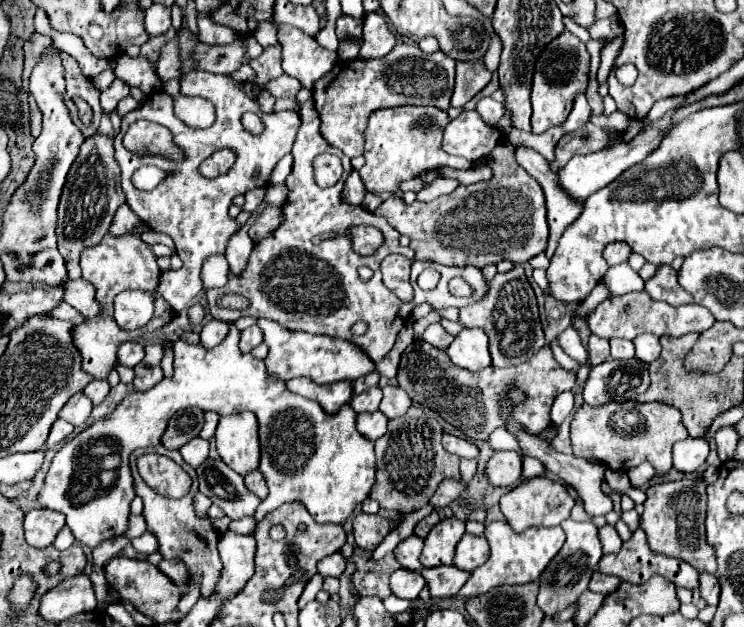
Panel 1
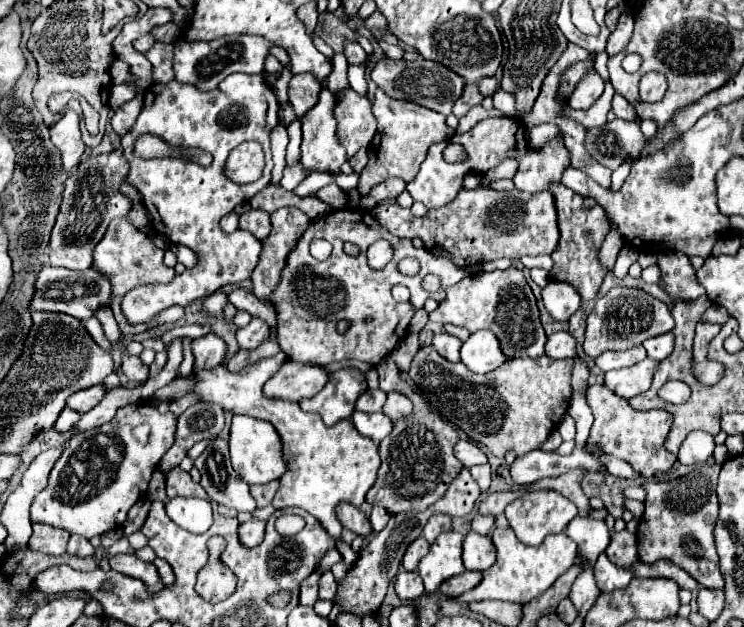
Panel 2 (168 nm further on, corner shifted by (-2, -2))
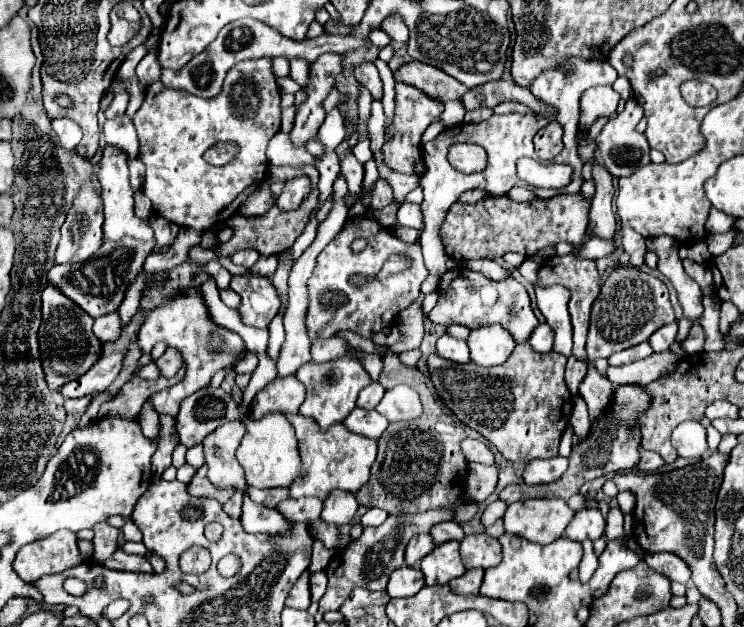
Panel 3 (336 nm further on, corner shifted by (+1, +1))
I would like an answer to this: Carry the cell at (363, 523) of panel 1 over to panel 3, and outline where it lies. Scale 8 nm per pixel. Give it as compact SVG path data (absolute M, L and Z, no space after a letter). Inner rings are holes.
M333 490L325 502L323 502L323 512L321 518L329 524L351 524L355 518L359 504L355 500L355 494L345 492L345 490Z

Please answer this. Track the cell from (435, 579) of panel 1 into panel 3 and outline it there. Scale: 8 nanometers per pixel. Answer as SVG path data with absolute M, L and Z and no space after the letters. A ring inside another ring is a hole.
M475 568L475 570L465 572L463 578L451 580L449 586L455 594L479 594L481 582L483 582L483 568Z

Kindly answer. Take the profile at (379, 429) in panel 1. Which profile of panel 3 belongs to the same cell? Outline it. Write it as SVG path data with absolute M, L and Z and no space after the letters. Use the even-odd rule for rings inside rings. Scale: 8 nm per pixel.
M355 408L343 420L343 424L347 426L347 430L351 430L355 434L361 434L361 436L367 436L367 438L377 440L385 432L385 428L387 428L389 422L377 410L361 410L361 408Z

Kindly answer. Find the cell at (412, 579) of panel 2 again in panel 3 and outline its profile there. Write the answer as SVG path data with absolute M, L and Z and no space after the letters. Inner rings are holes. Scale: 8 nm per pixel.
M403 566L395 572L391 572L389 584L387 584L387 594L391 598L409 598L409 596L415 596L423 586L425 586L423 572L419 568Z

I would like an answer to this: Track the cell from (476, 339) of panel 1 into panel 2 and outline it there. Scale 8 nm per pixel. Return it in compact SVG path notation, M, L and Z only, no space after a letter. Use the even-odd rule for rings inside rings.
M492 331L472 333L460 349L460 359L474 373L490 373L506 361Z

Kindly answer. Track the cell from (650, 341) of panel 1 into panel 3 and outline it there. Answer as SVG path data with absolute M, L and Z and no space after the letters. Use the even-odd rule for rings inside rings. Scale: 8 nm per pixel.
M677 322L659 328L659 330L651 336L649 344L651 344L653 352L665 352L665 350L669 350L669 346L675 342L675 336L677 336Z

